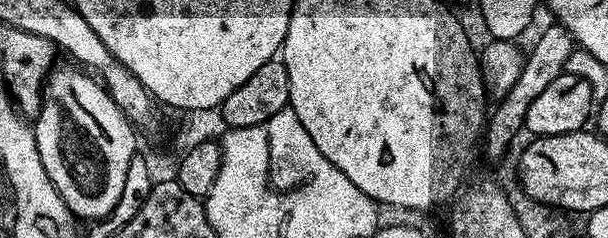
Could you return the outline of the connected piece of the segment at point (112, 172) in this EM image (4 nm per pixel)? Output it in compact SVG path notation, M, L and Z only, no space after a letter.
M59 63L46 77L42 109L32 124L36 150L40 150L40 162L71 213L83 216L86 222L97 222L109 216L124 194L128 162L136 155L136 129L89 71L65 63Z

